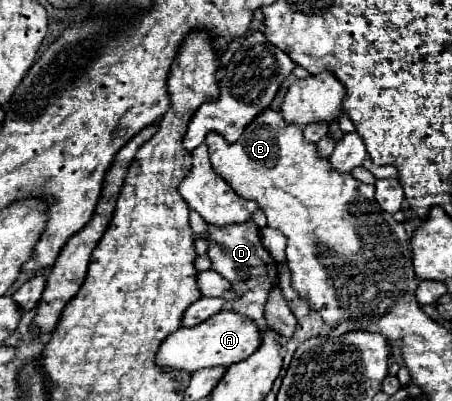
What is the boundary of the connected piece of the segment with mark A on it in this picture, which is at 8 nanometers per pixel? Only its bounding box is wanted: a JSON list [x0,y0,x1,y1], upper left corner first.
[157,309,261,375]

